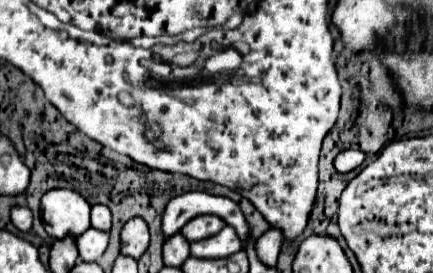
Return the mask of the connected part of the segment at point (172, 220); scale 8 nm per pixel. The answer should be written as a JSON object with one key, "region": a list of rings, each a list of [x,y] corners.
{"region":[[[185,192],[181,196],[171,198],[163,212],[163,222],[161,222],[163,236],[165,238],[175,236],[189,220],[203,216],[203,214],[219,216],[227,226],[235,228],[237,236],[241,238],[243,250],[245,250],[247,238],[249,238],[249,226],[243,218],[239,204],[231,202],[229,198],[211,196],[207,192]]]}

